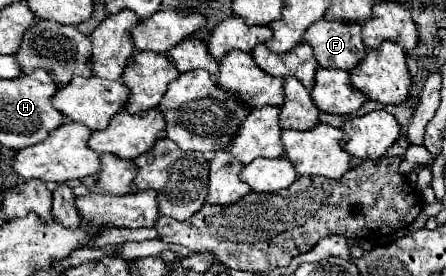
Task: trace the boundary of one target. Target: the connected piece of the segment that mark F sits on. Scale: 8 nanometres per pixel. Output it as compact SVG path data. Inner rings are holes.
M322 18L304 32L302 42L312 46L320 68L352 70L366 54L362 26L356 22L328 22Z

